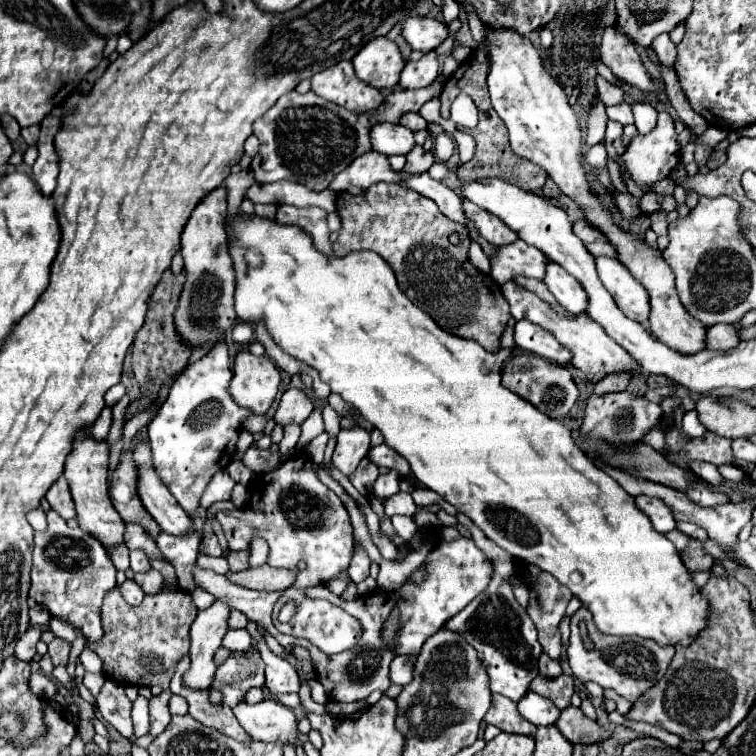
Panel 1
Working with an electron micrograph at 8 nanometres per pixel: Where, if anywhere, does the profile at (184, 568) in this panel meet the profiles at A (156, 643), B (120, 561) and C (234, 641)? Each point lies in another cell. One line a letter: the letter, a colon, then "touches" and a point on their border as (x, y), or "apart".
A: touches (183, 588)
B: apart
C: apart

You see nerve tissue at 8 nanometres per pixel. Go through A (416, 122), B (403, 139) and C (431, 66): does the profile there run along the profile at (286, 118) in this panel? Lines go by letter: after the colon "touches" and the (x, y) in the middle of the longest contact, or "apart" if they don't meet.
A: touches (407, 113)
B: touches (375, 125)
C: touches (420, 87)

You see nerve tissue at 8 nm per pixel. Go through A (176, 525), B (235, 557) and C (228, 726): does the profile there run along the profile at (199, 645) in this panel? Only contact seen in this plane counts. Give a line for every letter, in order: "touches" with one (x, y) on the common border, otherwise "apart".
A: apart
B: apart
C: touches (188, 685)

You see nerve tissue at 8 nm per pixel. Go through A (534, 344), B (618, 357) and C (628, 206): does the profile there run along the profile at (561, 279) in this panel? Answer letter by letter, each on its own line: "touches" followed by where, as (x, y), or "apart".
A: apart
B: touches (577, 314)
C: apart

